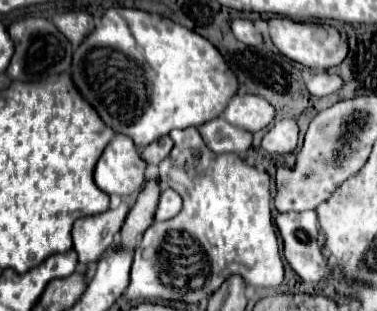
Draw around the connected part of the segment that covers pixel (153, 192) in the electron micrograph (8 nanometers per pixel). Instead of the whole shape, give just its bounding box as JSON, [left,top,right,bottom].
[118,179,162,251]

